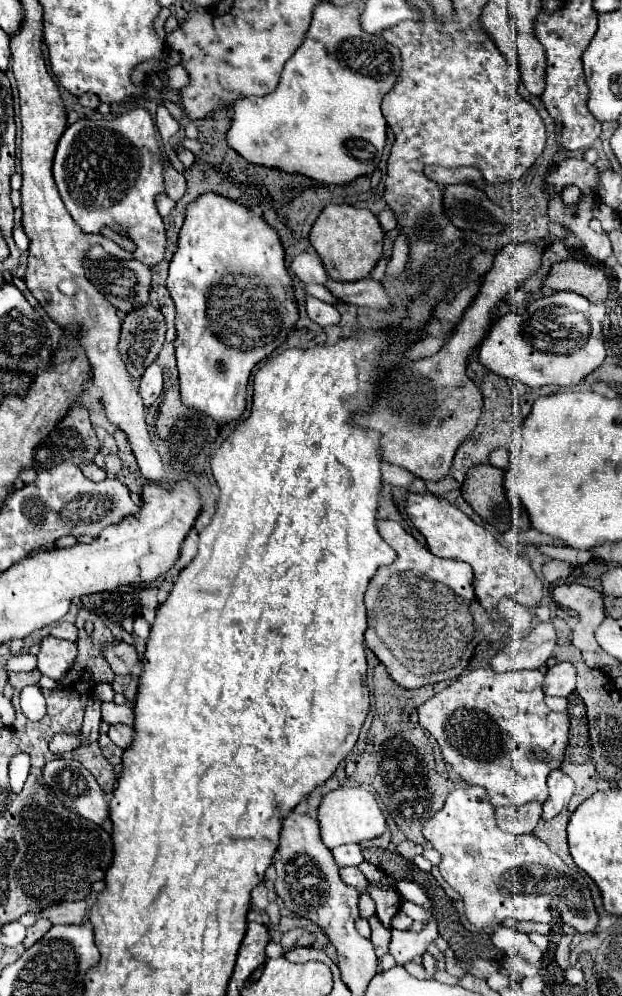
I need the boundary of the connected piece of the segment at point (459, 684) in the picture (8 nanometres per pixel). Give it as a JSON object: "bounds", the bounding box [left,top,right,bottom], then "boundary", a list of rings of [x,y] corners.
{"bounds":[419,665,569,807],"boundary":[[[491,665],[487,667],[481,667],[481,669],[475,669],[475,671],[469,671],[465,675],[461,675],[451,687],[439,691],[435,697],[431,697],[427,703],[423,703],[419,707],[419,725],[429,731],[439,747],[441,747],[441,753],[443,753],[443,759],[447,763],[453,765],[453,769],[469,783],[469,785],[479,785],[487,791],[489,795],[489,801],[495,805],[495,807],[503,807],[503,805],[525,805],[529,801],[539,801],[543,803],[547,799],[547,775],[553,771],[553,769],[559,769],[561,767],[561,761],[565,757],[565,749],[567,749],[567,743],[569,743],[569,715],[567,713],[555,713],[551,711],[547,705],[545,705],[545,695],[543,695],[543,673],[539,671],[529,671],[529,669],[521,669],[521,671],[515,671],[515,673],[497,673],[491,669]]]}

